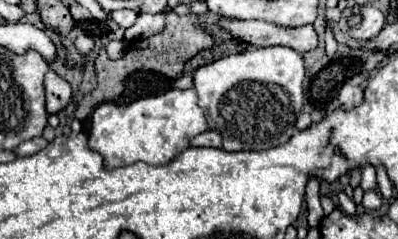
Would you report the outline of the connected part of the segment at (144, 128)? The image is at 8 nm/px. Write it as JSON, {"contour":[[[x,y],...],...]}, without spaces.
{"contour":[[[169,89],[167,93],[137,99],[127,107],[115,103],[101,103],[91,115],[89,147],[105,157],[109,169],[125,167],[137,161],[149,165],[165,165],[179,151],[189,147],[189,139],[207,129],[205,113],[197,105],[193,89]]]}

